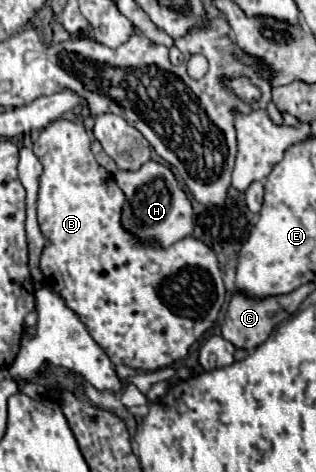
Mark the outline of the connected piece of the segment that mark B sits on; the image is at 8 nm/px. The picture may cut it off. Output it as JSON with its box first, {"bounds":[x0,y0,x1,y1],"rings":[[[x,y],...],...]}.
{"bounds":[33,118,225,372],"rings":[[[65,118],[51,122],[39,134],[39,138],[33,142],[33,152],[35,152],[35,156],[39,158],[39,162],[43,166],[43,172],[39,176],[39,192],[37,192],[37,220],[39,220],[39,228],[41,228],[43,236],[49,240],[49,244],[43,248],[43,254],[41,254],[41,272],[43,272],[45,282],[49,284],[49,288],[53,292],[57,292],[67,302],[67,306],[81,318],[87,332],[105,350],[105,354],[109,356],[109,360],[113,364],[125,364],[125,366],[137,370],[137,372],[153,372],[153,370],[161,370],[161,368],[173,364],[179,358],[185,358],[189,346],[195,340],[199,340],[205,330],[209,330],[213,326],[221,306],[225,304],[225,286],[223,286],[221,270],[219,270],[219,264],[217,264],[217,258],[215,258],[213,250],[207,244],[203,244],[201,240],[193,238],[193,236],[187,236],[187,238],[179,240],[177,244],[173,244],[169,248],[161,248],[153,240],[133,240],[133,236],[129,236],[129,232],[125,232],[125,228],[121,228],[121,208],[123,208],[123,202],[125,202],[125,194],[121,192],[121,188],[117,188],[117,182],[113,180],[113,174],[109,174],[93,158],[91,138],[85,132],[83,124],[75,124],[75,122],[65,120]]]}

